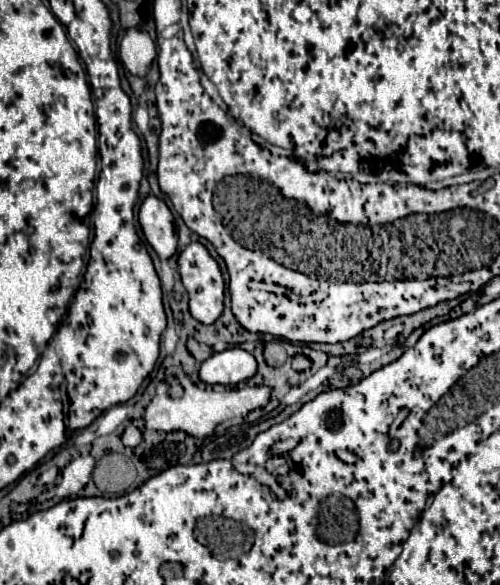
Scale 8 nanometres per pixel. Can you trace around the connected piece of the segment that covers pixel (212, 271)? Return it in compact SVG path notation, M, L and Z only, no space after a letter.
M191 242L177 258L179 264L179 276L181 282L189 294L189 310L195 320L201 324L213 324L221 312L223 312L223 298L225 298L225 284L223 284L223 274L217 266L217 262L211 258L207 248L199 242Z

